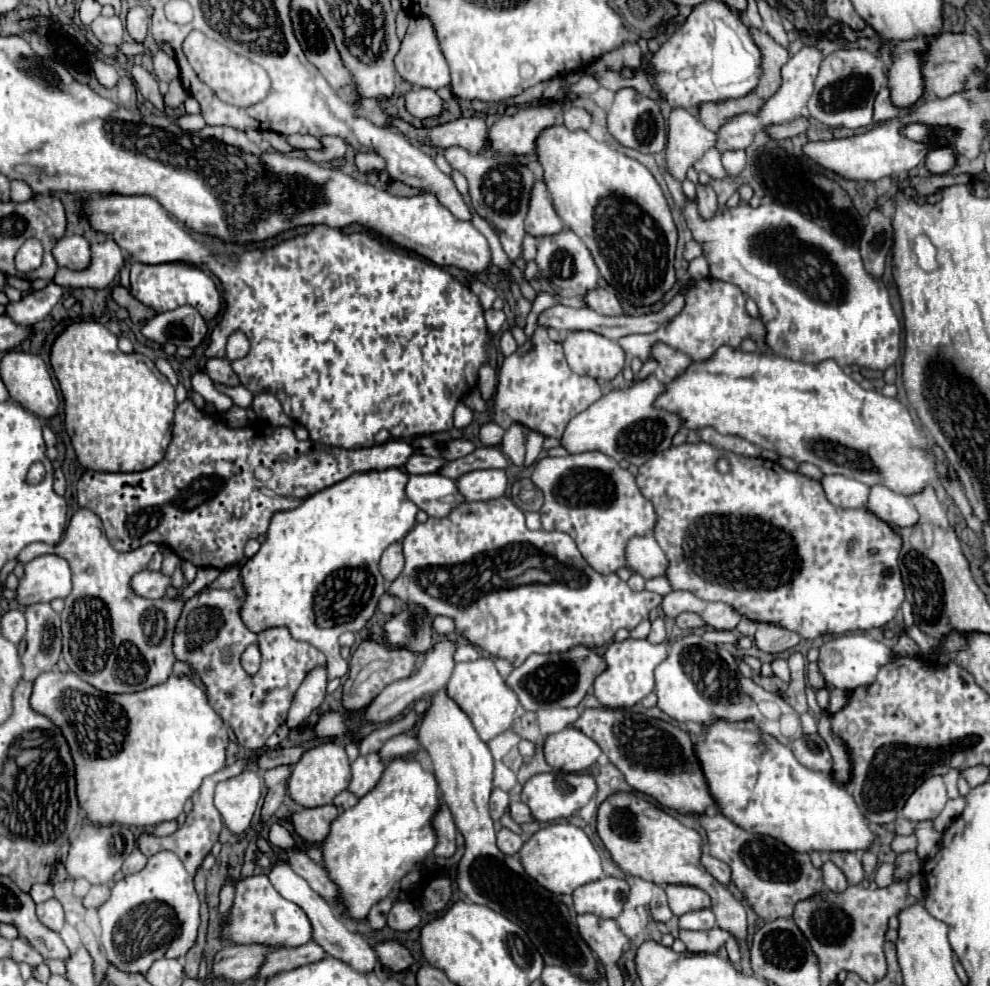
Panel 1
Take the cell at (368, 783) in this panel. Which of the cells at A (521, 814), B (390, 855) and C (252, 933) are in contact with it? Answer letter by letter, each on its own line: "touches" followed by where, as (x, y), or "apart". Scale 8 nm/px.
A: apart
B: touches (377, 784)
C: apart

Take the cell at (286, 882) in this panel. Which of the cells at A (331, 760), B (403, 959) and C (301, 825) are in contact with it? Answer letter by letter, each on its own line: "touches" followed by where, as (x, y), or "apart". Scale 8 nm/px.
A: apart
B: touches (376, 955)
C: apart

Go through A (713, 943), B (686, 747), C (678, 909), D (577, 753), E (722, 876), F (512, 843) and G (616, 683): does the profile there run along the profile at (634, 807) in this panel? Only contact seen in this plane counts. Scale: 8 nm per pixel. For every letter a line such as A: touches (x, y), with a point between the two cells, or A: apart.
A: touches (724, 928)
B: touches (650, 799)
C: touches (693, 887)
D: apart
E: touches (709, 872)
F: apart
G: apart

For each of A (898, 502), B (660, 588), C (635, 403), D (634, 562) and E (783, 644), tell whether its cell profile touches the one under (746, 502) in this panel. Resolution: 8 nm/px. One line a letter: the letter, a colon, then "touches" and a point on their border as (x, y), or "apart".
A: touches (879, 517)
B: touches (670, 583)
C: touches (656, 454)
D: touches (663, 551)
E: touches (783, 627)

